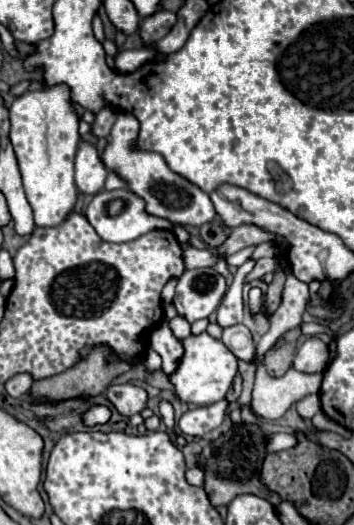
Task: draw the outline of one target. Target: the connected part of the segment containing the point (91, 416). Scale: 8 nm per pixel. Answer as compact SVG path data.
M91 405L83 415L81 421L85 427L95 427L95 425L105 425L111 419L111 409L105 405Z

